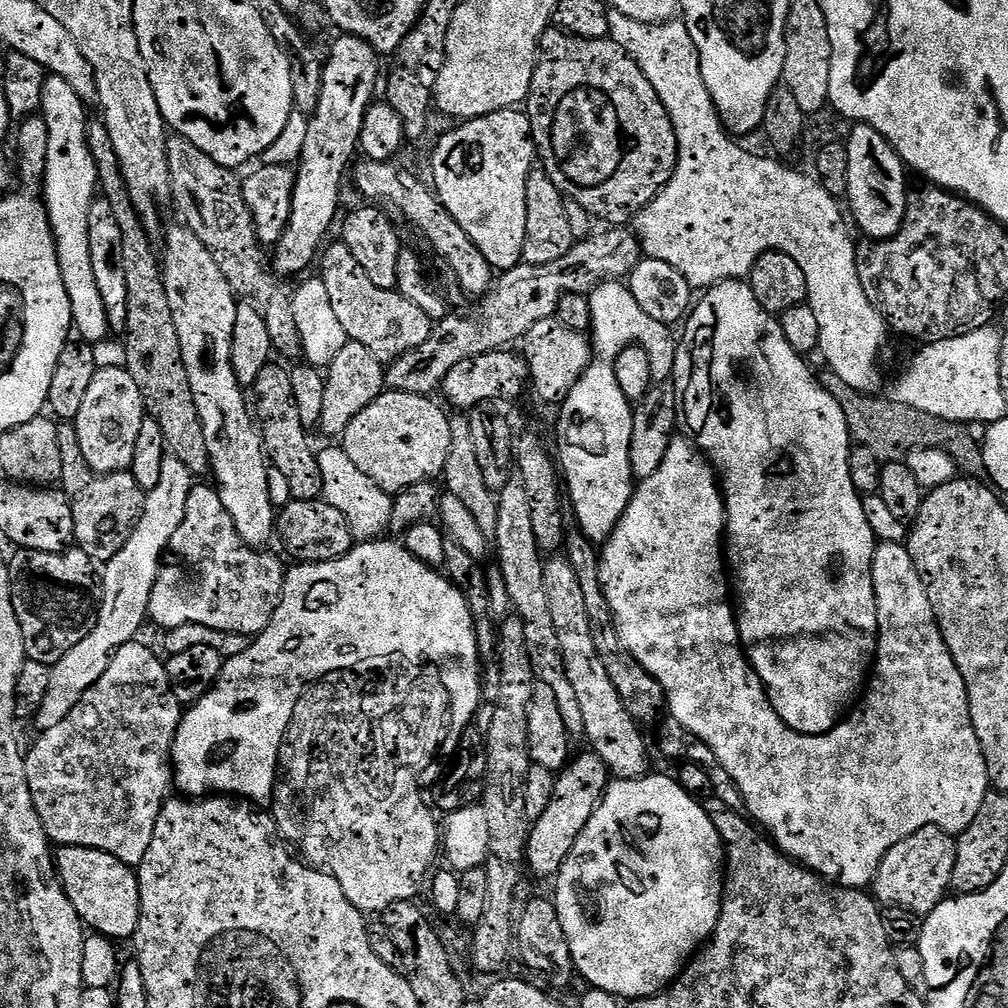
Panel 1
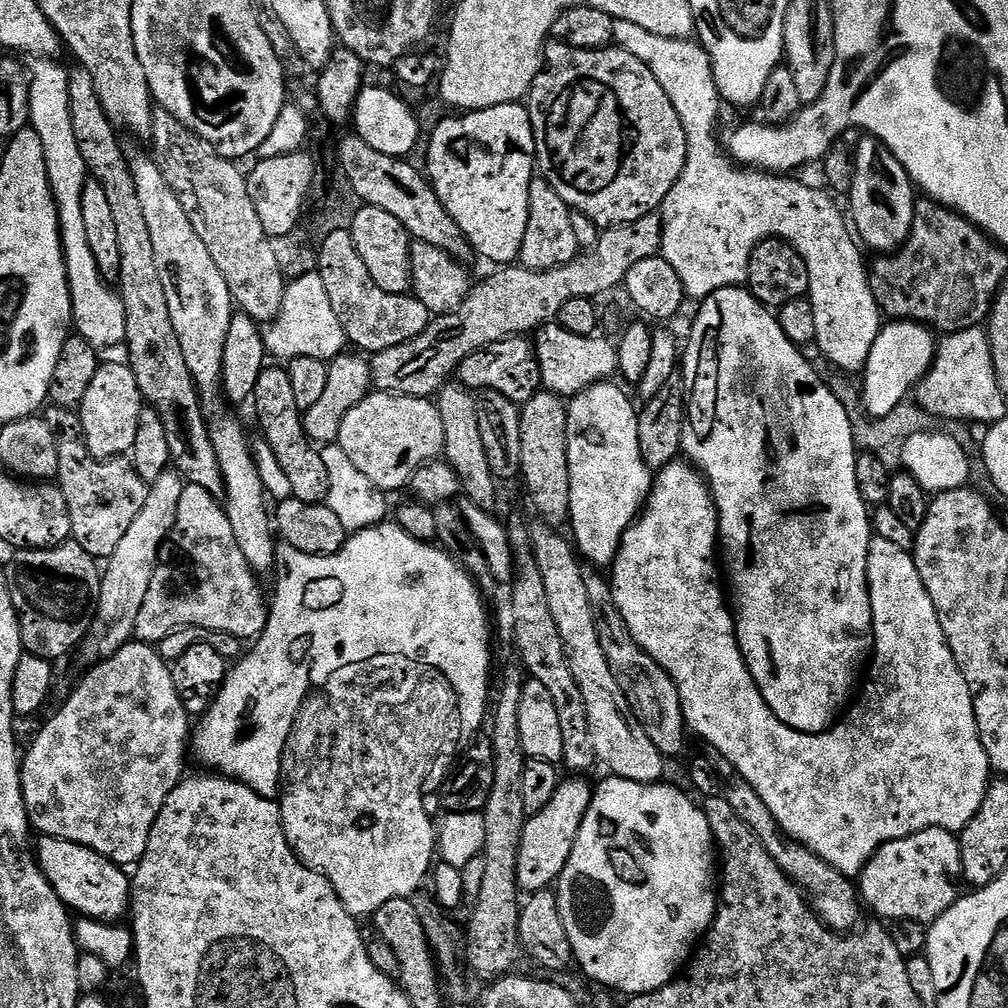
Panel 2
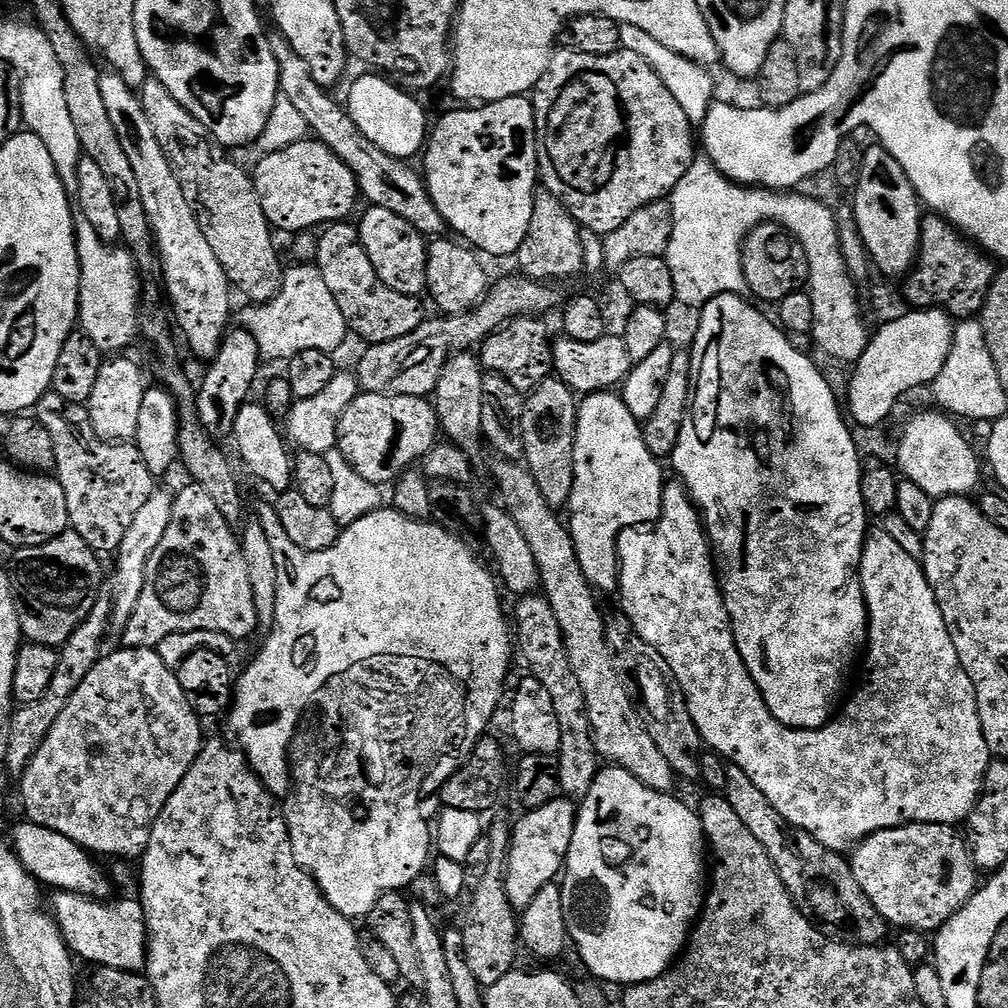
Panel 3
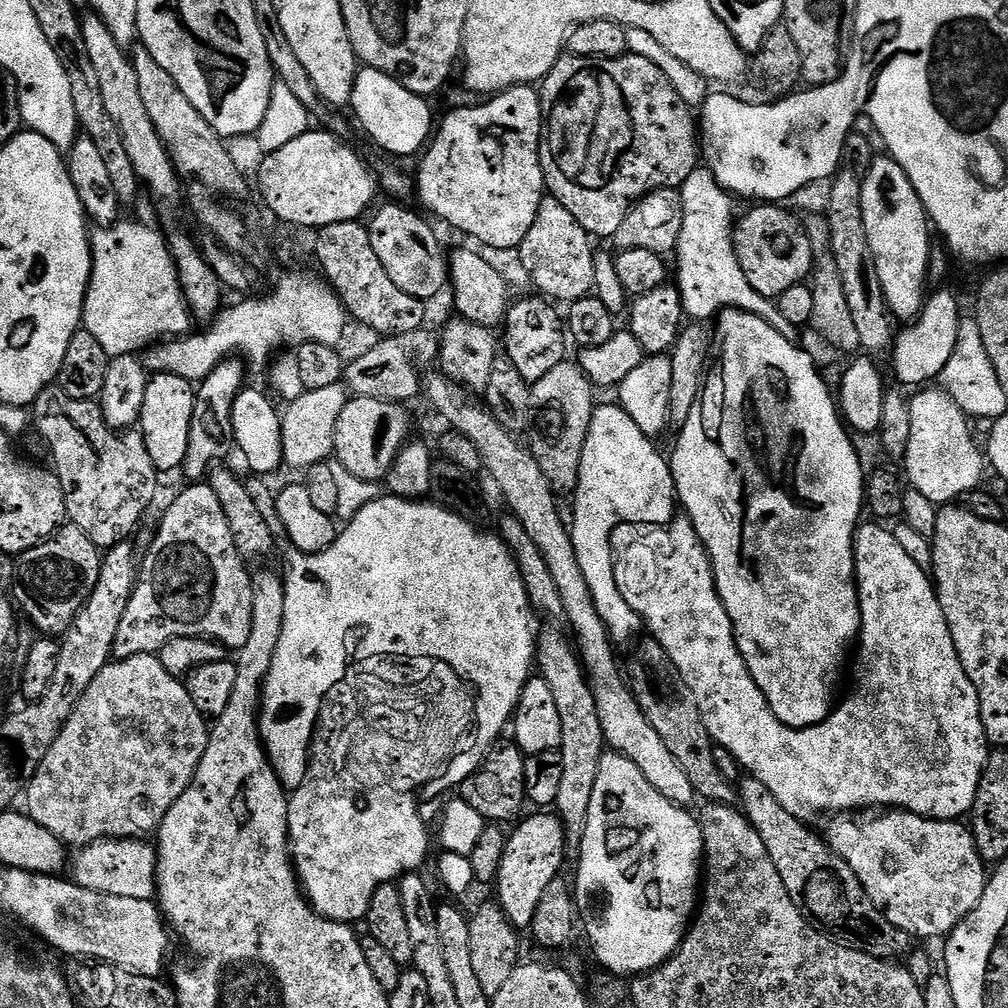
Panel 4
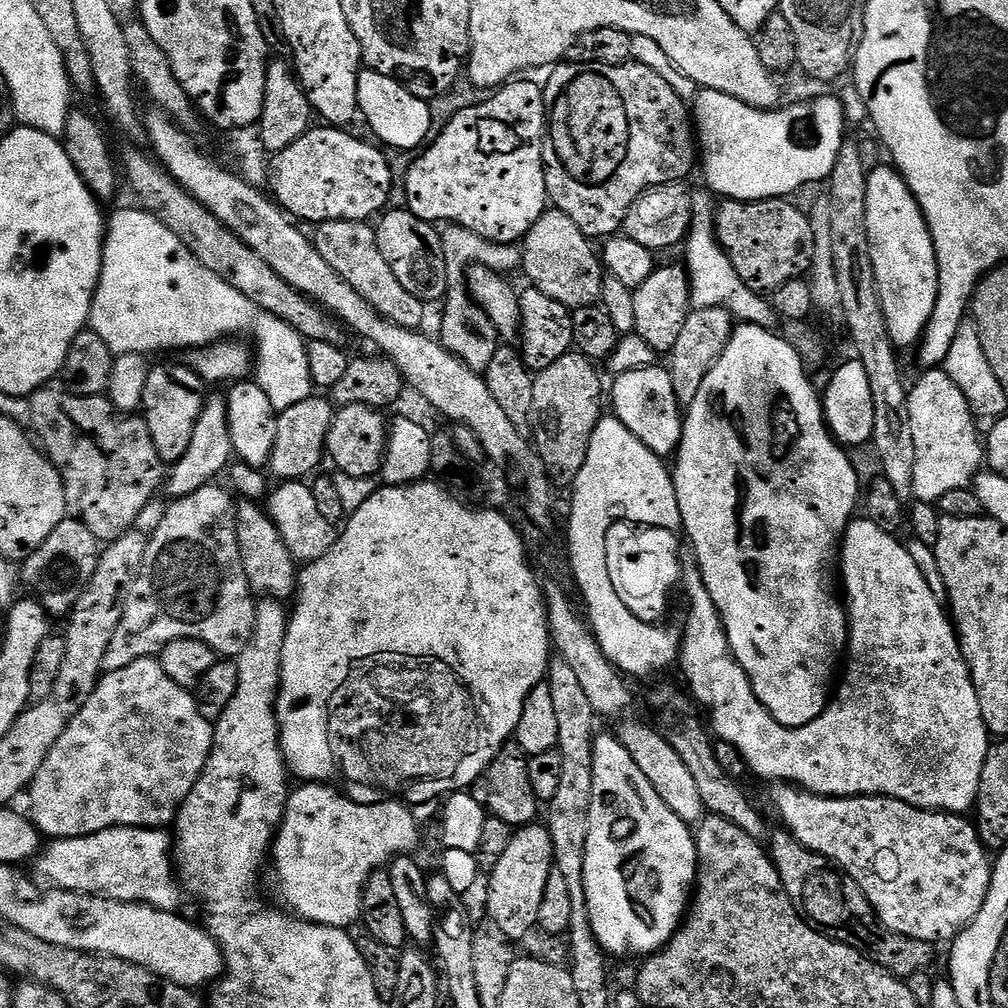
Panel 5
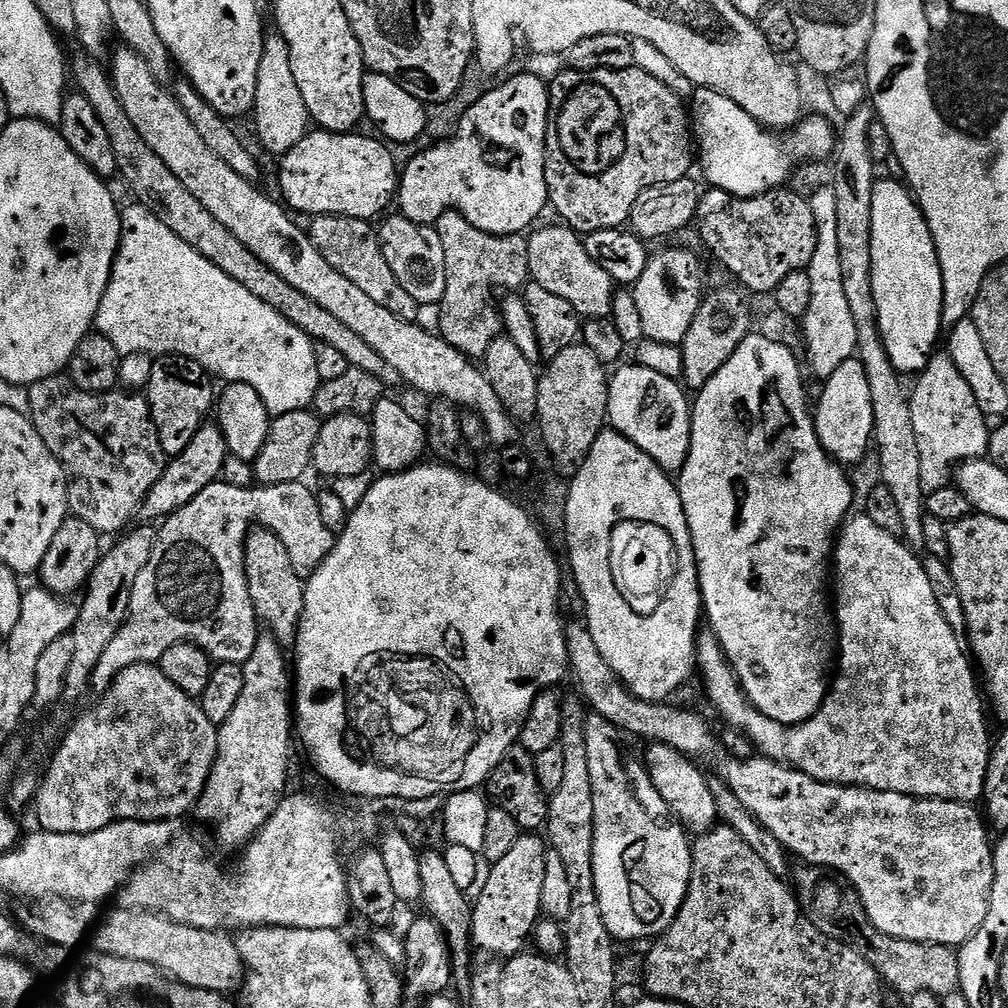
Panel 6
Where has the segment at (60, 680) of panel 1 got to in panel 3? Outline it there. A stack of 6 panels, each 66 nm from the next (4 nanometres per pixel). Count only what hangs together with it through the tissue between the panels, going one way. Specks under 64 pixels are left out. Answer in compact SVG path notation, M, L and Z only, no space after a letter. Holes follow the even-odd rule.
M163 490L153 492L151 498L146 501L146 506L142 506L142 510L138 510L134 522L130 525L130 530L126 530L126 538L122 538L122 546L115 557L115 560L117 559L116 585L110 589L112 597L110 628L113 633L123 633L130 614L134 614L134 606L138 606L138 594L142 594L146 562L150 558L150 554L154 554L158 542L162 542L162 534L166 534L166 526L170 526L173 499L171 491L169 493L163 492Z

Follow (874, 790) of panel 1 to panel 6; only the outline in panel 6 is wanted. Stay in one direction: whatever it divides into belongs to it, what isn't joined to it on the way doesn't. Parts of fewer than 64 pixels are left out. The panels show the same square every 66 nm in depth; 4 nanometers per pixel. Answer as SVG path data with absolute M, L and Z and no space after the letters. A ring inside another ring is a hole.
M866 514L855 516L853 515L843 525L834 544L834 584L836 580L834 619L838 625L838 672L840 668L841 676L837 680L835 677L831 681L828 694L824 697L823 706L803 724L783 724L766 718L766 714L759 712L748 701L748 695L740 687L736 671L729 664L728 657L724 655L724 650L716 635L704 630L698 637L696 663L699 675L700 672L704 675L704 688L708 691L708 700L720 711L720 716L726 723L733 724L738 731L745 732L756 743L755 751L759 755L766 756L770 760L777 760L780 764L788 764L799 772L810 774L810 778L815 780L821 780L827 784L846 784L854 788L873 788L883 792L921 796L927 800L957 800L963 804L975 805L984 795L984 783L988 773L990 755L990 736L988 740L988 724L984 721L986 704L982 699L982 688L978 683L977 673L976 676L972 673L973 661L970 659L965 645L964 648L960 645L961 637L946 622L946 618L942 618L942 610L938 610L938 598L934 598L934 590L930 587L930 578L926 578L926 570L921 557L903 539L886 534L886 530L882 530L882 526L874 526L874 522ZM625 520L613 530L610 570L614 574L614 586L618 586L618 594L622 594L638 614L651 616L661 607L663 600L660 599L669 595L677 568L676 544L666 530L633 520Z

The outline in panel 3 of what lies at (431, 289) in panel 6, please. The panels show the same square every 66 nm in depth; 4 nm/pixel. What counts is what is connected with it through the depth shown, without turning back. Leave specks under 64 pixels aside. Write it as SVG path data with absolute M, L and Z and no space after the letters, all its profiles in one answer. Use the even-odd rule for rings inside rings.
M373 206L365 209L364 217L358 220L360 245L374 266L374 274L378 274L378 278L382 278L390 290L398 290L398 294L423 297L428 290L429 241L426 236L391 210Z

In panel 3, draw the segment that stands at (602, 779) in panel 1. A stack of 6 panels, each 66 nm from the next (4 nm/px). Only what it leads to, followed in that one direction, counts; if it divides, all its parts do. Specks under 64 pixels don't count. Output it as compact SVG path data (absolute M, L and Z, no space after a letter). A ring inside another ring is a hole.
M557 798L546 802L546 806L525 811L524 817L515 821L504 881L510 902L517 910L530 906L530 902L534 902L534 894L538 894L542 886L553 883L565 871L577 811L577 805L571 799Z

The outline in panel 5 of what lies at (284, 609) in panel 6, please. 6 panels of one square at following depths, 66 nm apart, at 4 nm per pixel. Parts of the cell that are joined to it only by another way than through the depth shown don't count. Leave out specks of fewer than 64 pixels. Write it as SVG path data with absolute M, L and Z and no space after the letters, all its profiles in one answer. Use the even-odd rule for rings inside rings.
M241 499L236 504L236 537L242 570L253 593L281 602L291 601L296 595L297 557L290 554L275 520L257 501Z

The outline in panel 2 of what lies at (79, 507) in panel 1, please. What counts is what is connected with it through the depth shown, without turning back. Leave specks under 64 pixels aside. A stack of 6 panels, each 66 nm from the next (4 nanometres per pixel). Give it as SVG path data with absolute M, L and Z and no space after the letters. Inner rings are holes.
M52 406L47 409L46 419L48 425L56 431L58 486L70 510L72 540L82 546L86 554L95 556L97 561L107 561L114 554L114 550L118 550L122 538L126 538L126 530L130 530L134 518L142 514L142 506L146 506L150 485L140 477L131 459L93 458L84 441L79 411Z

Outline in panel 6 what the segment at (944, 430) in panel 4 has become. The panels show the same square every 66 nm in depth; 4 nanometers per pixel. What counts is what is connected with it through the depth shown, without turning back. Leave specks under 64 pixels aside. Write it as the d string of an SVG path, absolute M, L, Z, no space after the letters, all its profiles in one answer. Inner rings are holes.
M933 355L917 380L920 381L916 389L913 387L910 392L912 417L914 434L918 438L918 454L922 458L922 486L925 493L930 493L950 483L954 466L988 456L990 424L978 406L978 398L974 398L974 390L970 390L951 356Z

